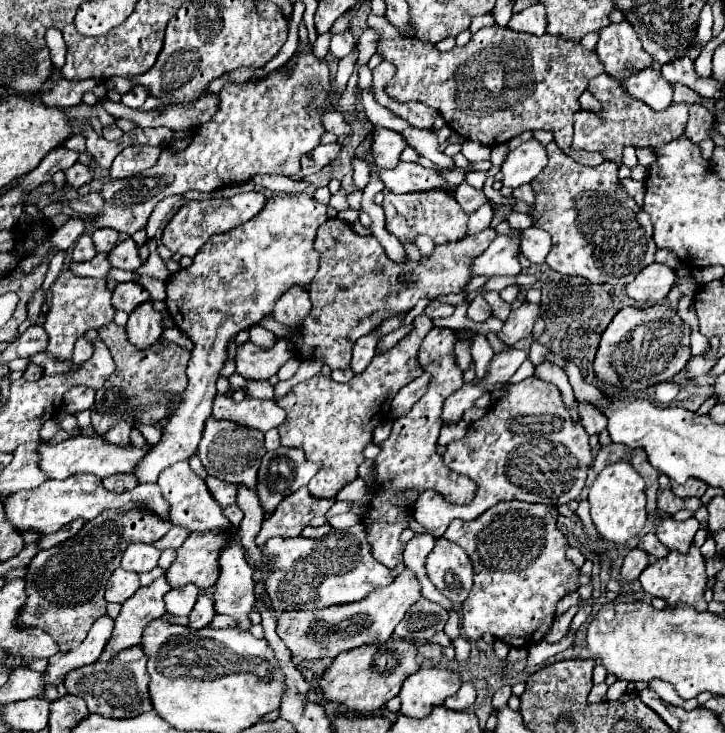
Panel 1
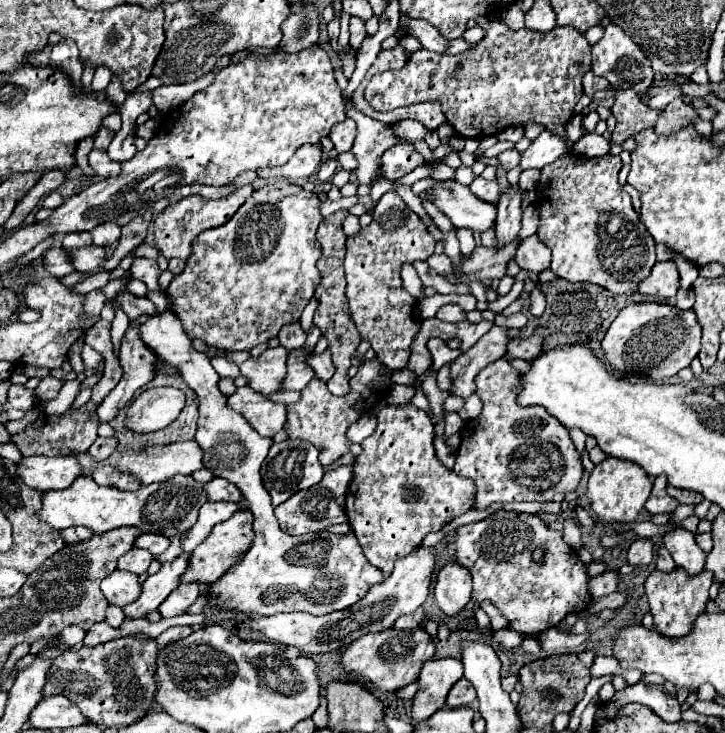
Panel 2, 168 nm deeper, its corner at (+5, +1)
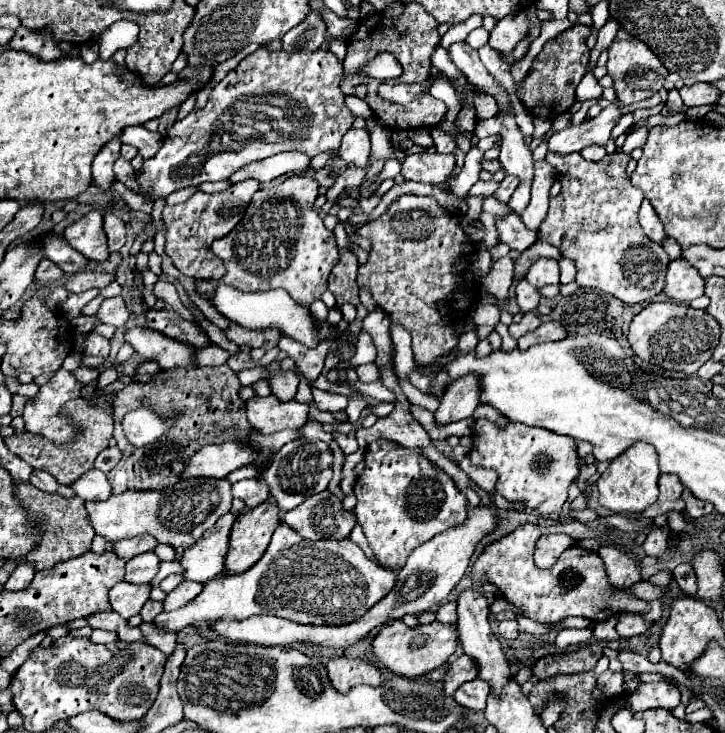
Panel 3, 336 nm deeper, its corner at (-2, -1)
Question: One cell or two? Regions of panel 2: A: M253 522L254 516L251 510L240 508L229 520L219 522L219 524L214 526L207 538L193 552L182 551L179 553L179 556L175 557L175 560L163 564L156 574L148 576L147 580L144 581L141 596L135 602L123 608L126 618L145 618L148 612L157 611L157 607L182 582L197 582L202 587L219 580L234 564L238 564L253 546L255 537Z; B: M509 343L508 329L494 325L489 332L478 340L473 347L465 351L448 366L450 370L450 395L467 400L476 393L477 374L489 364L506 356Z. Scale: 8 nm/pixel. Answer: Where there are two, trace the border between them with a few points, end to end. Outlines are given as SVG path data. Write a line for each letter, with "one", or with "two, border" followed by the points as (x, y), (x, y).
A: two, border (190, 553), (188, 565), (180, 578), (182, 581)
B: one

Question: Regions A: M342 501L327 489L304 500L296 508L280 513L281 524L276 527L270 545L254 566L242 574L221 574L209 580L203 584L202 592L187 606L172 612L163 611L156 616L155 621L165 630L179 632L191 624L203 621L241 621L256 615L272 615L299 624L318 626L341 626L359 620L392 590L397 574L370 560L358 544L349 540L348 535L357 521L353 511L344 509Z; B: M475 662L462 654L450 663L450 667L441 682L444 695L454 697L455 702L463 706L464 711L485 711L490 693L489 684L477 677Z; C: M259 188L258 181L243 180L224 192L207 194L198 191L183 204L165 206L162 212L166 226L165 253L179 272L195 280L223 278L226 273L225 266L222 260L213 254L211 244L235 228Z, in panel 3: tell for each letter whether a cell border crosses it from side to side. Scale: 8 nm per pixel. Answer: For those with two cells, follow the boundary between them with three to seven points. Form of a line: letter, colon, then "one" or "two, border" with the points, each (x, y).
A: two, border (281, 523), (285, 522), (307, 539), (347, 538)
B: two, border (477, 677), (464, 681), (453, 692), (453, 696)
C: one

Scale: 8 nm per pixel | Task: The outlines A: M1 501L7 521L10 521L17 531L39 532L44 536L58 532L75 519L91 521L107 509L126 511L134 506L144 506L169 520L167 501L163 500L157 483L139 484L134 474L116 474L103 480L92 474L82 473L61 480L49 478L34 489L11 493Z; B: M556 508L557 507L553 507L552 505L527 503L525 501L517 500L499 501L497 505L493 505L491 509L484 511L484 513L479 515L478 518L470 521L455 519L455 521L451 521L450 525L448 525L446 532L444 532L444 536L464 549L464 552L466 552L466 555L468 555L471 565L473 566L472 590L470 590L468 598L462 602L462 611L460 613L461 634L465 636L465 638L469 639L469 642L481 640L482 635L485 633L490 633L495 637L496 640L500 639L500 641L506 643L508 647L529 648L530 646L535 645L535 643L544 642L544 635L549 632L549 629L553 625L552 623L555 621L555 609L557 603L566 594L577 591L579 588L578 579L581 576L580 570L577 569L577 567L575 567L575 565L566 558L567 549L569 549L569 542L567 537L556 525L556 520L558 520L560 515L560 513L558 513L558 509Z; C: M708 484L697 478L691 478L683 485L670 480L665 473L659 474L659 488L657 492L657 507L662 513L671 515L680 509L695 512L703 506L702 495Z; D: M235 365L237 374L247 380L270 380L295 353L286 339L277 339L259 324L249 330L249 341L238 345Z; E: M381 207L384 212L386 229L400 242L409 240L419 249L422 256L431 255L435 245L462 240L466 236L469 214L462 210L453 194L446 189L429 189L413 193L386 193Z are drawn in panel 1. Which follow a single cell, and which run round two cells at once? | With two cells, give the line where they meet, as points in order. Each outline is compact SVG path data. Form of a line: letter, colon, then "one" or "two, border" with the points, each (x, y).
A: two, border (102, 480), (101, 482), (106, 488), (117, 493), (138, 485)
B: one
C: two, border (671, 480), (670, 488), (679, 496), (694, 495), (699, 498)
D: two, border (278, 339), (267, 349), (257, 346), (251, 340), (249, 341)
E: two, border (413, 241), (420, 233), (425, 233), (435, 244)

